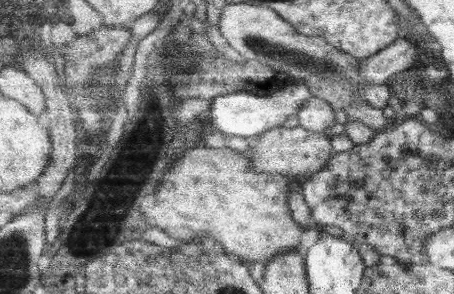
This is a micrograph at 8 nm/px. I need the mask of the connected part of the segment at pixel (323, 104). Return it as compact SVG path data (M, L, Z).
M311 95L298 110L299 125L308 131L322 133L336 124L334 111L327 101Z

